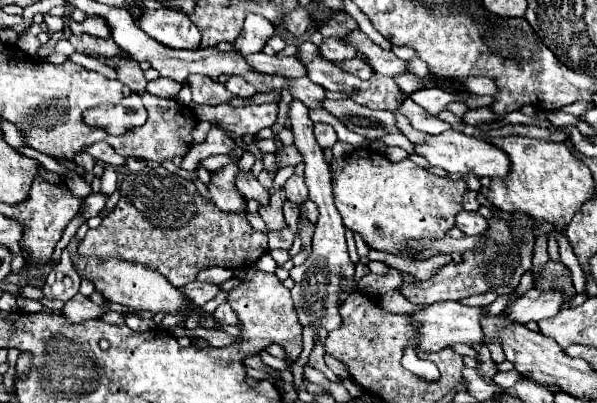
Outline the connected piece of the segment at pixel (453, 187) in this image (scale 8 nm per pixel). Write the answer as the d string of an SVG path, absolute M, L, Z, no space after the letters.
M355 149L343 159L331 159L333 197L343 225L363 237L379 251L409 257L407 241L441 239L455 225L455 215L463 211L461 197L467 191L463 179L435 177L411 159L391 163L373 149Z

